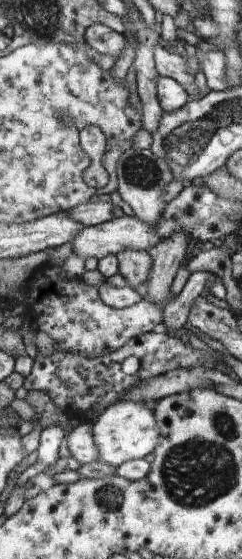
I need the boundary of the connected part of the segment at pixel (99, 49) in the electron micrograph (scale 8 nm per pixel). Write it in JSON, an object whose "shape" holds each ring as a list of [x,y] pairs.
{"shape":[[[102,23],[92,24],[86,32],[86,40],[93,53],[103,53],[117,58],[123,55],[123,49],[127,47],[128,42],[127,37]]]}

